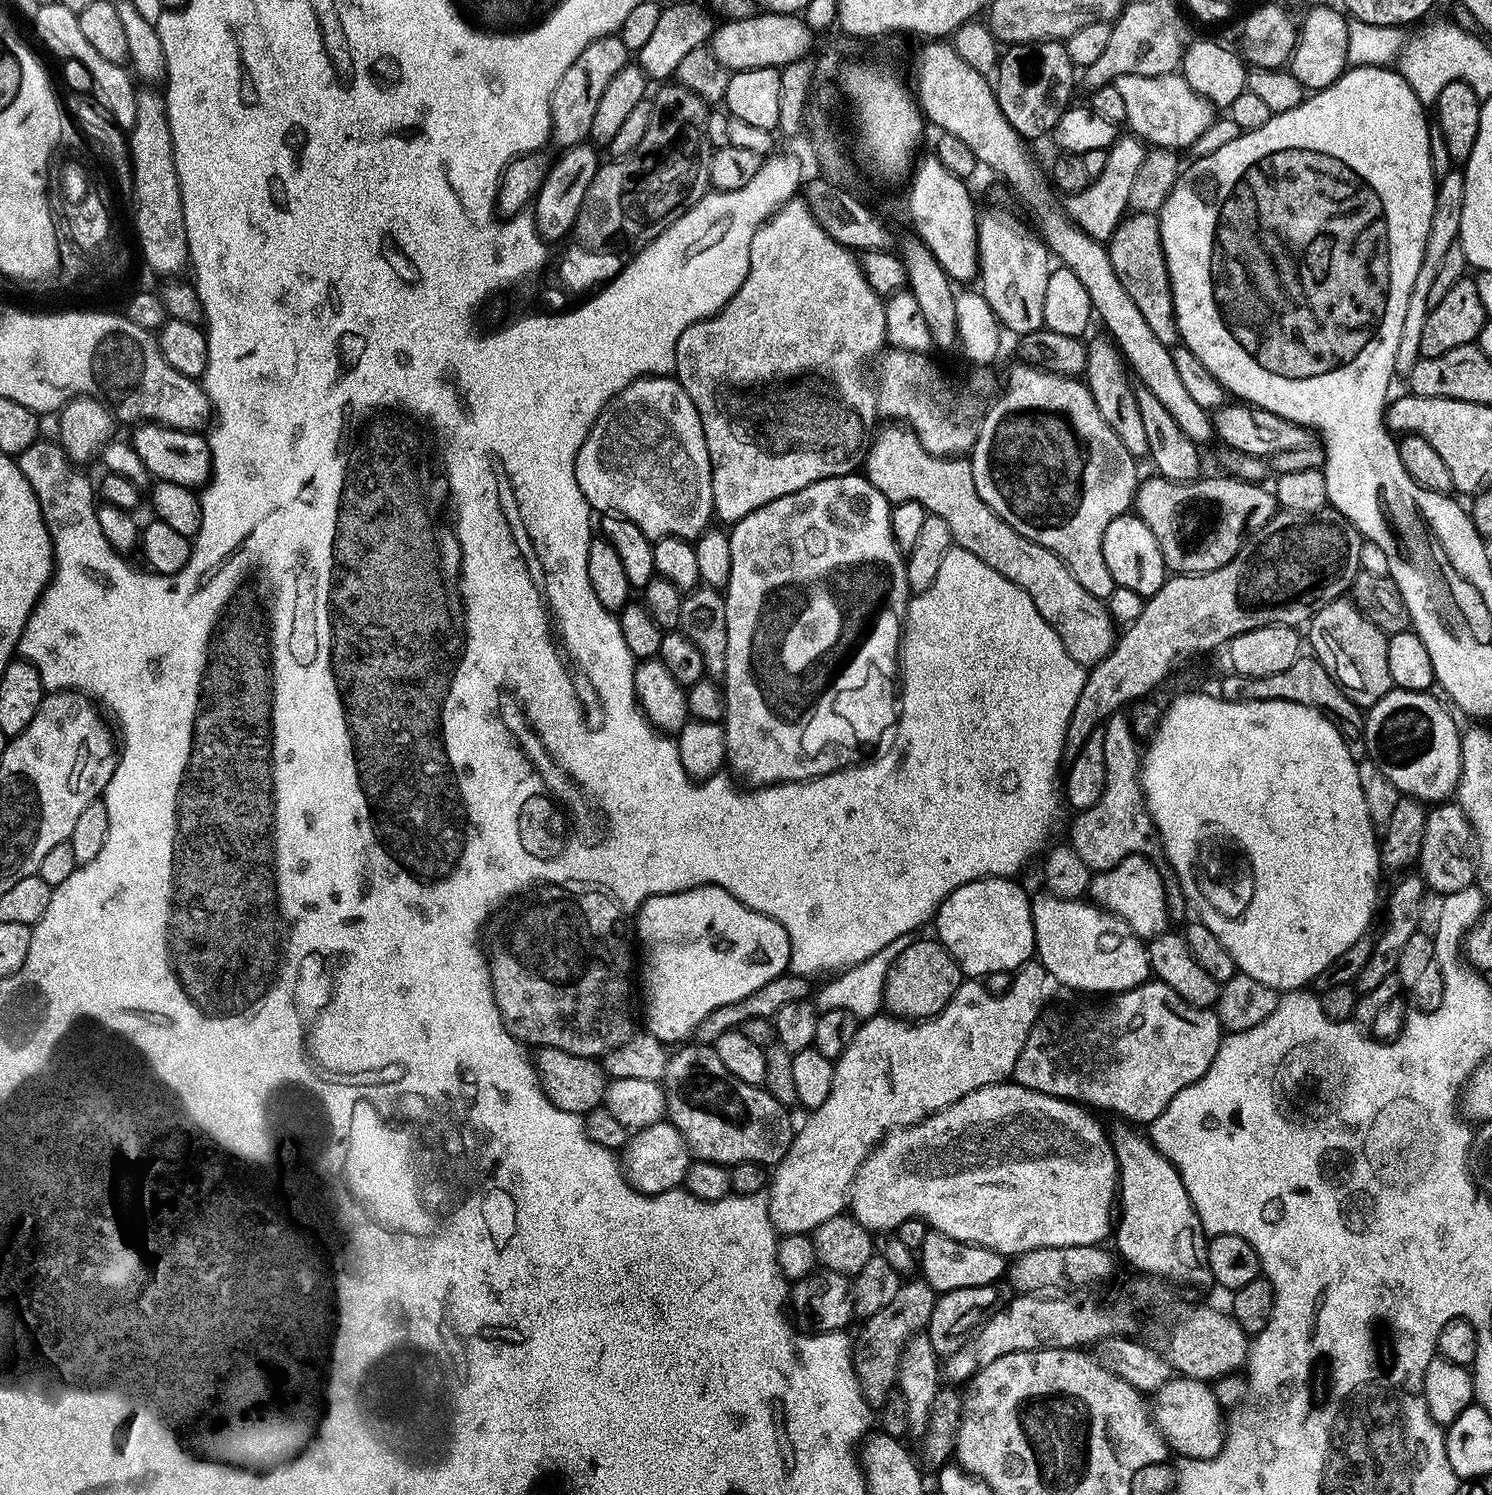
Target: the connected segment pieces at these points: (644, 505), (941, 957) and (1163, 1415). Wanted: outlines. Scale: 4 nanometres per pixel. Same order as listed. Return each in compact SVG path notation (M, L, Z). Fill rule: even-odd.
M645 378L639 381L638 388L648 392L645 396L635 396L635 391L629 390L620 393L616 397L614 403L605 408L599 420L596 421L590 435L584 440L584 444L580 447L580 453L576 455L576 477L578 478L578 486L582 490L582 494L588 500L589 509L595 510L600 514L615 514L623 516L625 520L634 522L634 526L638 526L649 540L655 542L664 540L668 536L676 536L679 540L695 542L709 531L710 525L714 520L714 509L712 499L714 498L714 490L712 489L712 459L706 450L706 438L702 430L702 422L698 418L698 410L694 406L694 402L690 402L690 398L686 394L686 390L680 385L680 381L675 378ZM614 491L620 497L617 500L604 500L604 496L608 496Z
M916 938L913 944L908 949L903 950L902 954L890 966L889 972L886 974L883 1007L893 1017L903 1018L908 1022L924 1022L929 1018L935 1018L948 1007L954 994L960 988L962 973L956 960L944 949L943 944L935 939L932 940Z
M1173 1375L1154 1394L1154 1419L1169 1445L1181 1452L1181 1457L1209 1460L1224 1449L1226 1416L1215 1400L1211 1383L1190 1376Z

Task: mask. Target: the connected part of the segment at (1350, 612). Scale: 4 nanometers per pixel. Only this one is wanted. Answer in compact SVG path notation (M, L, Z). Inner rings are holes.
M1351 599L1331 600L1322 606L1322 610L1312 615L1306 631L1307 643L1308 640L1312 643L1311 655L1322 662L1357 709L1371 708L1392 691L1394 685L1390 678L1388 636L1374 622L1370 622Z

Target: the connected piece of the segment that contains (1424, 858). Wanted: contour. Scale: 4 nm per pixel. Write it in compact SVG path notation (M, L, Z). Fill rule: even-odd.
M1444 802L1439 806L1433 807L1428 812L1426 830L1420 839L1420 859L1418 861L1419 871L1426 881L1427 887L1432 888L1439 894L1457 892L1463 888L1471 888L1474 884L1474 868L1470 863L1470 841L1473 839L1472 825L1468 823L1468 815L1464 809L1456 802Z

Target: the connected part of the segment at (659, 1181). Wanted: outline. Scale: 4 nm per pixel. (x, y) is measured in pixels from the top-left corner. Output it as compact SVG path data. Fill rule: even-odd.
M663 1120L651 1121L635 1129L620 1150L620 1161L624 1178L633 1191L660 1195L677 1189L679 1183L687 1179L692 1155L684 1135L673 1124Z

